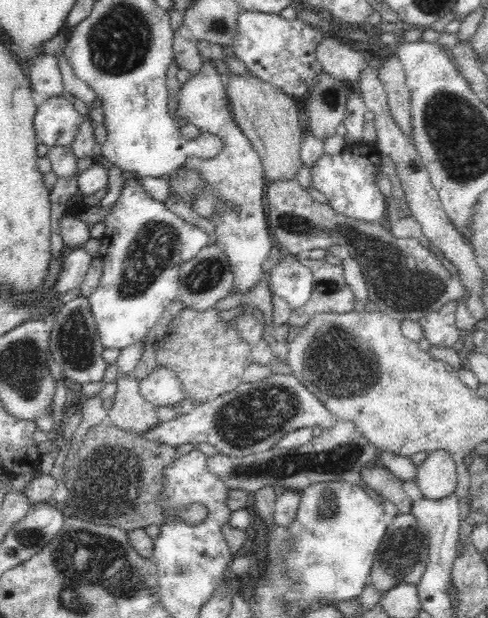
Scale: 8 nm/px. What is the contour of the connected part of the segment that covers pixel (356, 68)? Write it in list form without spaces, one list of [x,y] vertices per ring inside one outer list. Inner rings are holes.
[[[324,37],[319,44],[316,58],[322,69],[342,81],[357,83],[364,66],[370,63],[365,55],[338,42],[336,37]]]

